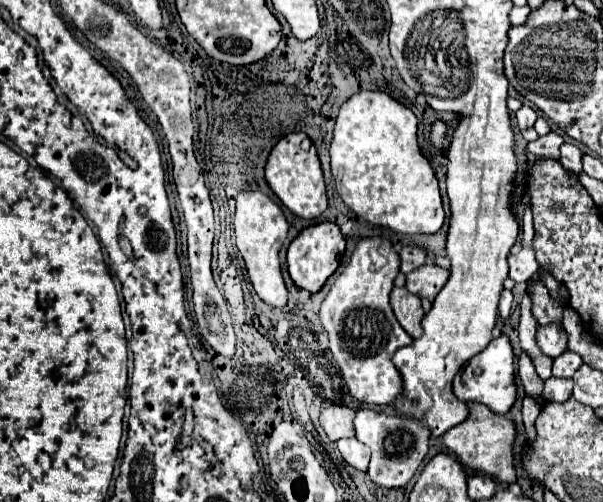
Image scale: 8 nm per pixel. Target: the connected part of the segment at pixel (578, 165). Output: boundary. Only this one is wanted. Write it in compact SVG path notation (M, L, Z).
M564 143L562 147L560 147L560 151L562 151L562 155L560 155L560 165L568 171L568 173L572 173L572 175L580 175L582 173L582 151L576 147L576 145L572 145L572 143Z

